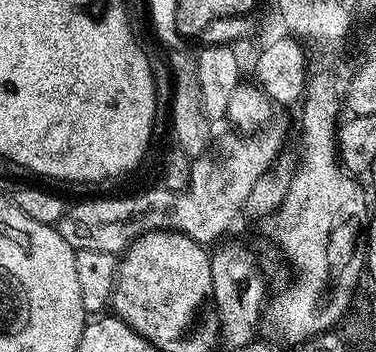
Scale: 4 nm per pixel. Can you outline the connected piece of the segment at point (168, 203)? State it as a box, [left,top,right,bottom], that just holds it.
[54,129,285,255]

